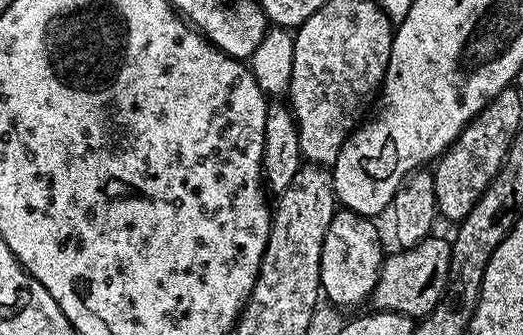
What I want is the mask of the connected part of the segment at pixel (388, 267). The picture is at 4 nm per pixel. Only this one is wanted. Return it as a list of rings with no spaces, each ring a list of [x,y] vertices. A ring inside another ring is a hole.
[[[431,233],[421,239],[414,247],[395,250],[395,255],[387,254],[374,286],[372,303],[375,308],[395,311],[401,315],[424,317],[440,301],[446,290],[448,265],[450,264],[450,245],[438,233]]]

